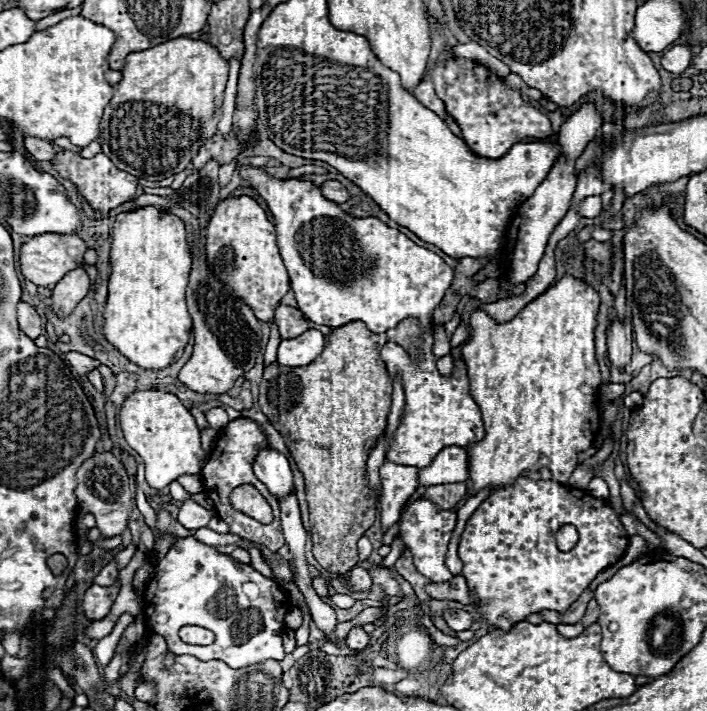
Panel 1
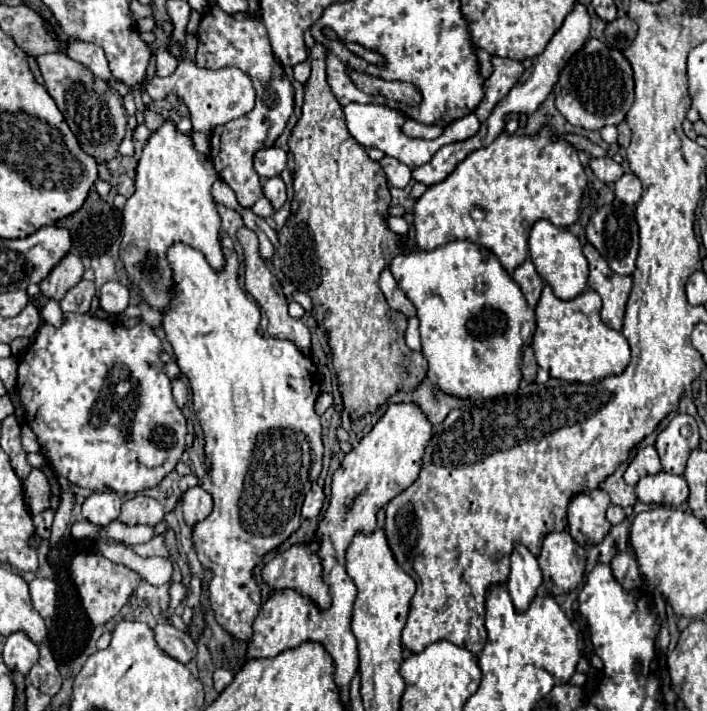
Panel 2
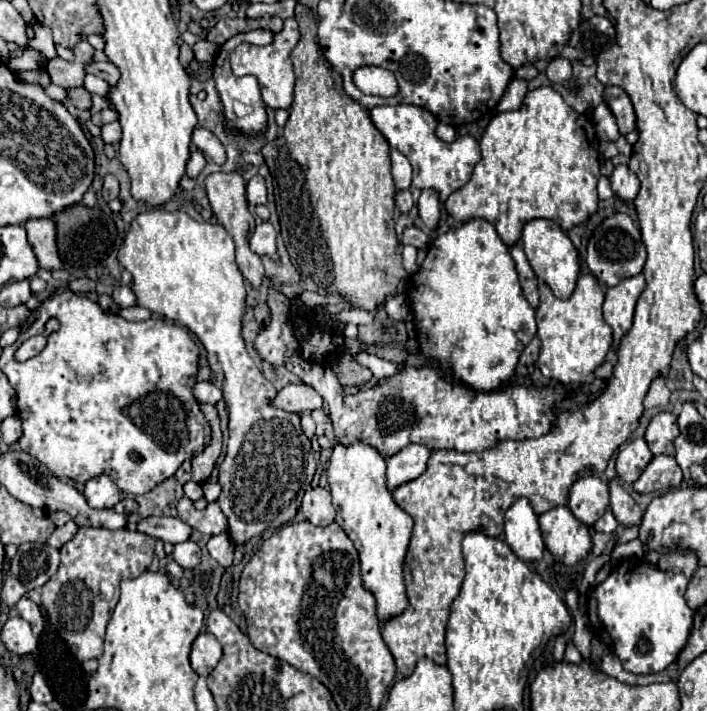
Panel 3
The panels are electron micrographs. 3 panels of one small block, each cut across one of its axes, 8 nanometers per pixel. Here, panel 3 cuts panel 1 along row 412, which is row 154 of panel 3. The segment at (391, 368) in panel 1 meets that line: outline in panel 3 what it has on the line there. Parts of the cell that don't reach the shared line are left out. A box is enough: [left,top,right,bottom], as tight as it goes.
[370,104,480,202]

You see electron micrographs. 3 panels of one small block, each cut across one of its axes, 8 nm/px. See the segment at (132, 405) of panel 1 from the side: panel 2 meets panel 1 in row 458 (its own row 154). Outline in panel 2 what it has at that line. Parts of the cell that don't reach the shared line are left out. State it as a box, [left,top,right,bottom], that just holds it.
[120,120,226,312]

